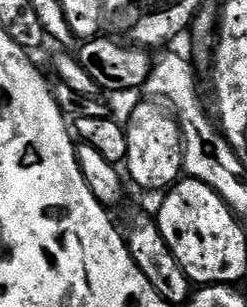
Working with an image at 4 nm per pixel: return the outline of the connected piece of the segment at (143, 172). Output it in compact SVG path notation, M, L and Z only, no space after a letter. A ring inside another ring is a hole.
M146 102L150 104L138 104L134 108L134 113L130 116L130 121L125 121L124 127L126 129L126 137L128 138L128 154L124 161L124 168L130 171L130 176L142 188L162 188L161 190L169 189L171 186L178 183L180 177L183 175L184 169L182 166L182 134L178 131L178 121L169 111L161 112L159 105L154 102Z

